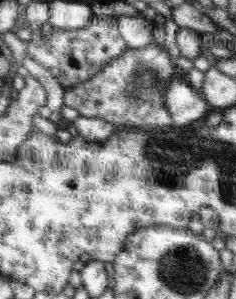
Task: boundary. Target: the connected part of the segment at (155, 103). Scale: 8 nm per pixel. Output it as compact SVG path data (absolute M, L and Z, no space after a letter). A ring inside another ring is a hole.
M159 34L151 44L141 49L127 48L119 58L108 62L87 82L64 92L64 105L79 111L80 116L99 117L118 129L161 129L171 126L172 118L164 105L164 92L171 79L183 78L169 53L161 46Z

